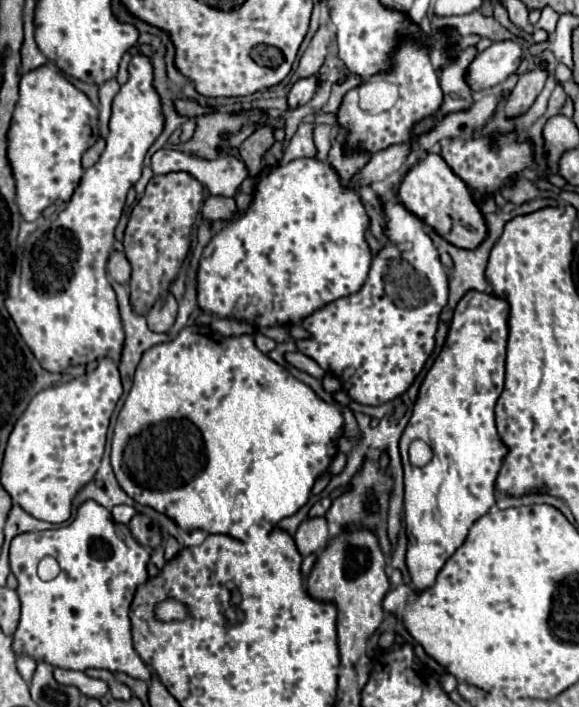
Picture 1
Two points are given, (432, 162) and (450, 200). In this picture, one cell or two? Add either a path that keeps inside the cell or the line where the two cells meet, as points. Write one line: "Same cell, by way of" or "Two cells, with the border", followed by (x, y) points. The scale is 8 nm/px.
Same cell, by way of (433, 177)

